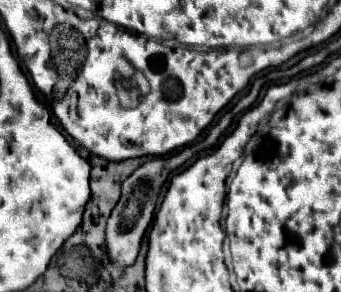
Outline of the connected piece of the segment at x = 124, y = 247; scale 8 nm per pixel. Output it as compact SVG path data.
M192 146L184 148L178 154L172 156L156 156L156 158L148 158L144 164L140 164L122 184L122 196L118 200L118 204L114 206L110 218L108 218L108 226L106 226L106 244L108 244L108 254L112 260L116 260L122 268L130 266L140 250L140 242L142 236L152 220L154 208L156 208L156 198L158 192L162 188L162 184L168 180L170 172L174 172L176 168L180 168L188 158L194 156Z

